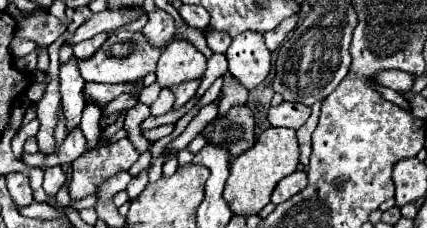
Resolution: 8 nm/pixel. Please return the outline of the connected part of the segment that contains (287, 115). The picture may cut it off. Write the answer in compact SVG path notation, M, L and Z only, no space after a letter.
M282 102L280 106L268 110L270 126L280 126L280 128L298 130L308 120L308 116L310 116L310 108L296 102Z

